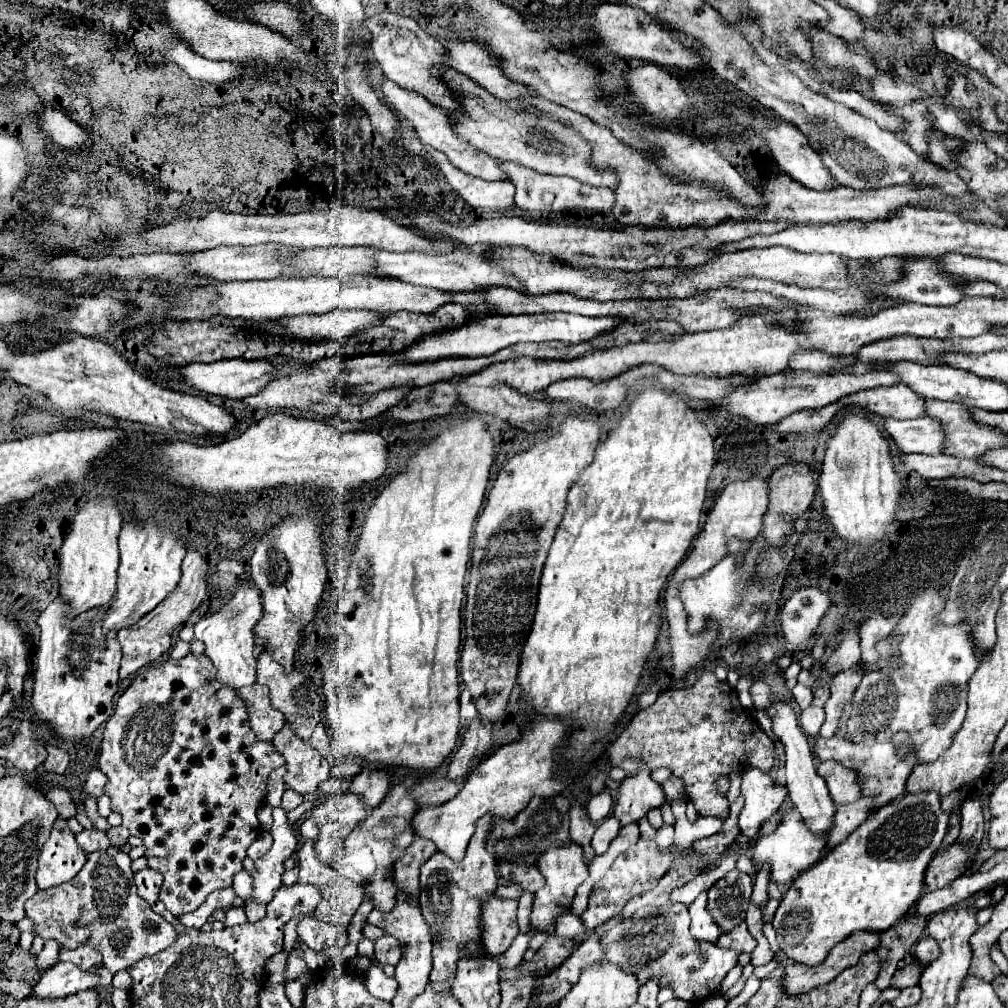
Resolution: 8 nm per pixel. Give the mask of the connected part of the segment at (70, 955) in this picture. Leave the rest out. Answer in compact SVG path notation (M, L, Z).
M81 944L75 950L61 948L59 960L69 960L81 968L89 968L93 964L101 964L101 952L97 952L97 948L93 948L91 944Z

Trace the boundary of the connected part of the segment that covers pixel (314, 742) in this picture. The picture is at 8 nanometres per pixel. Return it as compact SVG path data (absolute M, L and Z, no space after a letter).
M317 726L315 728L315 732L313 732L313 736L311 736L311 746L313 748L317 748L323 756L327 756L329 754L329 748L331 748L331 740L329 740L329 736L327 736L327 730L323 728L323 726Z

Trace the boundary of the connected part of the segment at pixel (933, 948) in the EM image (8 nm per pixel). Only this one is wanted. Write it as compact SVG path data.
M931 936L927 938L921 938L915 946L915 958L923 964L929 964L931 960L935 960L940 954L940 948L935 940Z

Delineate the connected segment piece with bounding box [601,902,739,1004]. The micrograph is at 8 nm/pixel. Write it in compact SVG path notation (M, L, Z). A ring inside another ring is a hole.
M667 902L661 908L645 906L639 908L631 918L625 918L615 928L611 928L603 938L607 954L603 960L613 962L627 972L635 972L639 984L655 980L675 992L675 998L685 1002L703 1002L707 996L721 988L727 972L737 966L739 952L731 948L721 948L717 944L697 942L689 934L689 914L685 904Z

